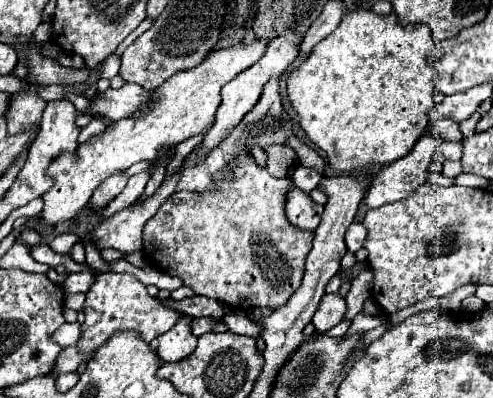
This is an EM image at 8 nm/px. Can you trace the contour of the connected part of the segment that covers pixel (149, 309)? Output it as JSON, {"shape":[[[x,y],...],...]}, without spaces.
{"shape":[[[104,273],[96,277],[96,283],[86,293],[86,307],[84,307],[86,321],[82,323],[82,337],[78,345],[64,347],[56,359],[54,365],[54,377],[60,373],[72,373],[78,369],[82,361],[88,361],[92,357],[92,351],[100,347],[112,333],[120,329],[134,329],[140,333],[144,341],[152,341],[158,335],[166,333],[170,327],[174,327],[180,321],[180,313],[176,309],[170,309],[168,305],[162,305],[158,299],[150,297],[146,291],[146,285],[140,283],[130,273]]]}

